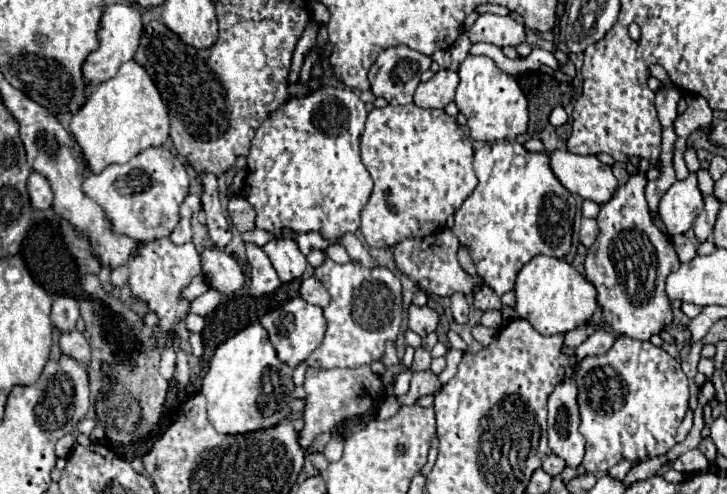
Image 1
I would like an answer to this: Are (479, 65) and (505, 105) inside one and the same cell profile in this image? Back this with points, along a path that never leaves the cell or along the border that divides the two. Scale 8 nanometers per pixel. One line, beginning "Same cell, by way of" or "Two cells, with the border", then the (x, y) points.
Same cell, by way of (486, 75), (488, 88)

